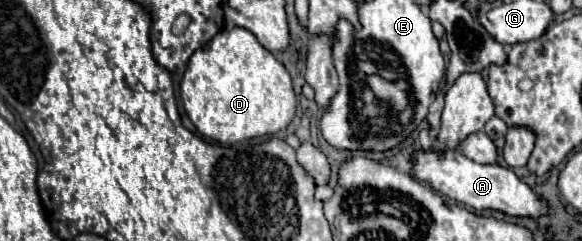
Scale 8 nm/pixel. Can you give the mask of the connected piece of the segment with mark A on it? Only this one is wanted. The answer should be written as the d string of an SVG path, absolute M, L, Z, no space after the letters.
M445 150L443 154L431 152L415 152L413 154L413 176L417 180L429 182L435 190L443 196L449 196L469 208L475 210L497 210L509 216L523 216L523 218L541 218L549 212L549 202L541 198L531 186L515 176L511 168L503 168L499 164L477 164L469 160L459 150Z

